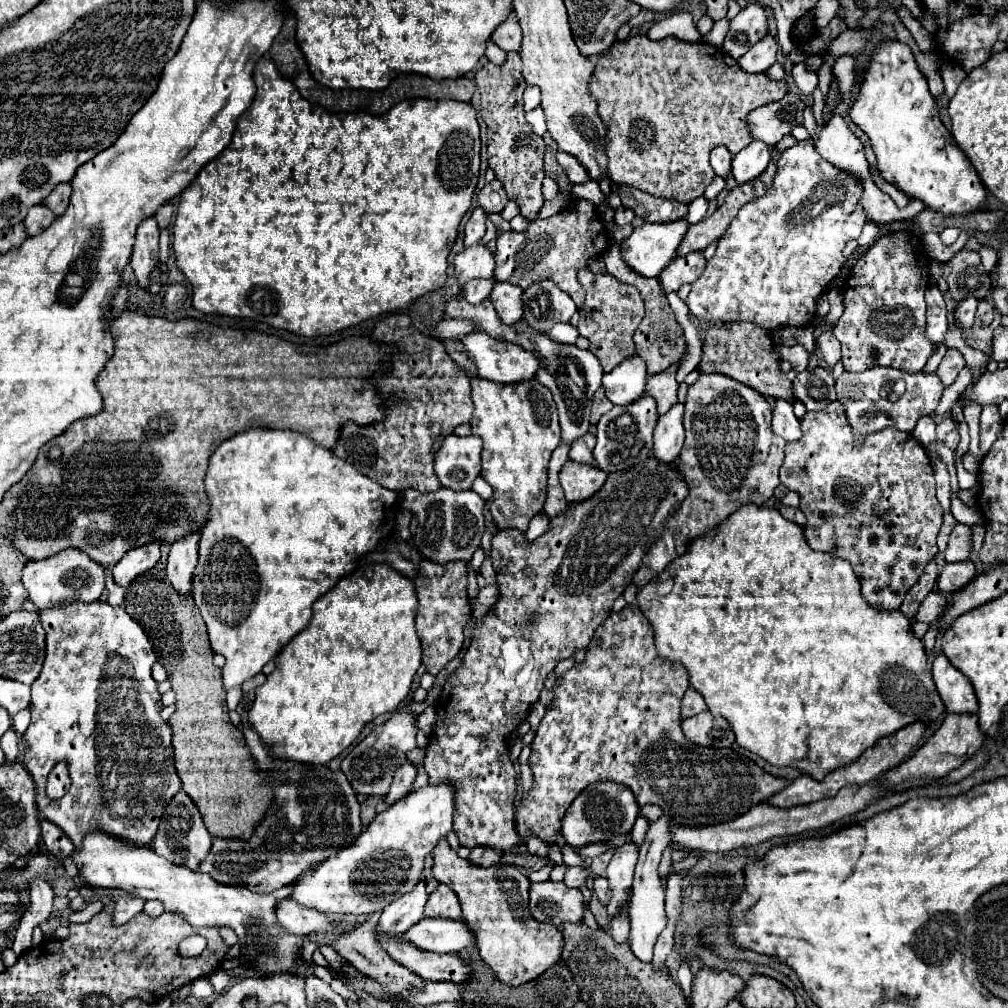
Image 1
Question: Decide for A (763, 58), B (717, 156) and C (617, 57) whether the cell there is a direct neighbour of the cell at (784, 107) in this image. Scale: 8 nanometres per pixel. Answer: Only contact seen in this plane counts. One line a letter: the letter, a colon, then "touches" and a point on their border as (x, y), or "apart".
A: apart
B: apart
C: touches (759, 107)

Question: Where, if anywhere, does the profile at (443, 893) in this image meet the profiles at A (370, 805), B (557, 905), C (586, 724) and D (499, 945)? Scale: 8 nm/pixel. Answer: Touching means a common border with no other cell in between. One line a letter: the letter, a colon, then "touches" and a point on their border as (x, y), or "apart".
A: apart
B: apart
C: apart
D: touches (455, 895)

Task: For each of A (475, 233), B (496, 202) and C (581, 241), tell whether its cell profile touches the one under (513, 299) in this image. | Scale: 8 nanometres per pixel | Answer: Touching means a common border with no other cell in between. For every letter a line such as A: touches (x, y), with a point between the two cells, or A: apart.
A: apart
B: apart
C: touches (510, 283)

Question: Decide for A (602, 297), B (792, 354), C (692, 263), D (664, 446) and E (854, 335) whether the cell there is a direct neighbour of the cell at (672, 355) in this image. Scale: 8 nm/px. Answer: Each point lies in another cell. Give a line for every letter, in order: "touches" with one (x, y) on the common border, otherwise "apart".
A: touches (641, 299)
B: apart
C: touches (659, 288)
D: apart
E: apart

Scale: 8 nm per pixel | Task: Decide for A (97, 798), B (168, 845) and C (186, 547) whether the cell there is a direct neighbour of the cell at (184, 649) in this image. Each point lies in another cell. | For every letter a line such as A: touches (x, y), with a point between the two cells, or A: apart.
A: touches (141, 629)
B: touches (198, 810)
C: touches (173, 586)

